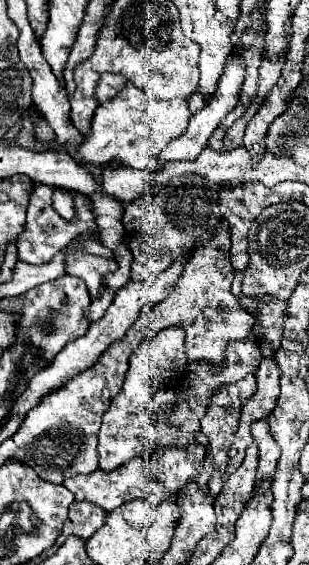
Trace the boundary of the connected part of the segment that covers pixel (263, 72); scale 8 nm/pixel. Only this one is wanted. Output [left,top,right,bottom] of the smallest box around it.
[258,59,284,95]

